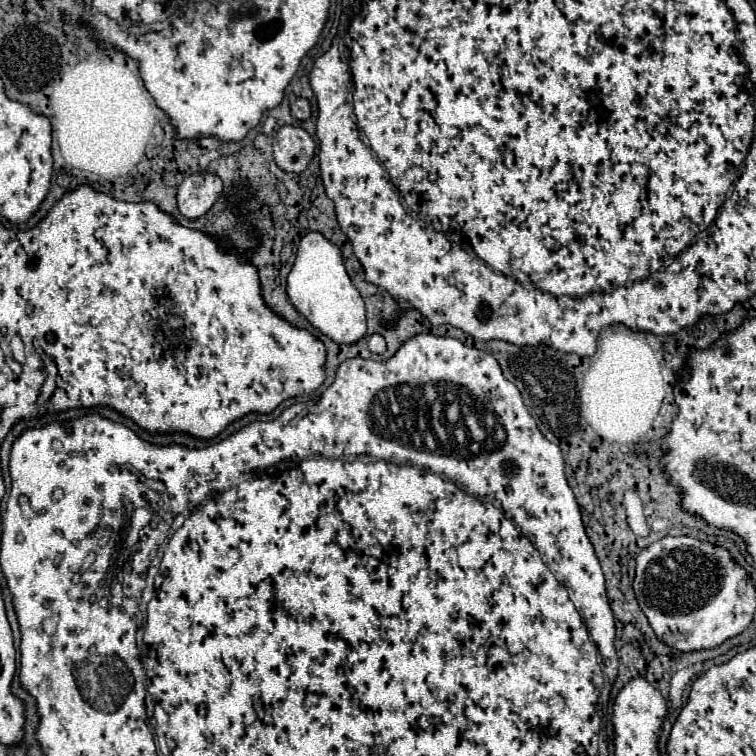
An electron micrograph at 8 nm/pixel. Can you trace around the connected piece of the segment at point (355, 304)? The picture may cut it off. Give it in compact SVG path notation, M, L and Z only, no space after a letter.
M317 231L307 233L299 243L295 265L287 277L287 295L313 327L337 343L355 343L367 331L365 305L345 271L341 249Z

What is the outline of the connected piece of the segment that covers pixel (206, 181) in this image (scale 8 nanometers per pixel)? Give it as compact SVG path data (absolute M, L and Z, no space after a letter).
M195 173L183 179L177 191L179 211L187 219L197 219L211 209L221 195L223 181L215 173Z

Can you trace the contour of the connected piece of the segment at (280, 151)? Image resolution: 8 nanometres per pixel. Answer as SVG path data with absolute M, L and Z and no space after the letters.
M285 125L277 131L273 139L275 163L283 171L301 173L313 159L315 143L309 133L299 125Z

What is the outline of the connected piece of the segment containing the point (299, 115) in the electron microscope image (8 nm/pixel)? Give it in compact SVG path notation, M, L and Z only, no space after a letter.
M297 97L293 103L291 103L291 115L299 121L305 121L309 119L311 115L311 107L309 107L309 101L303 99L303 97Z

